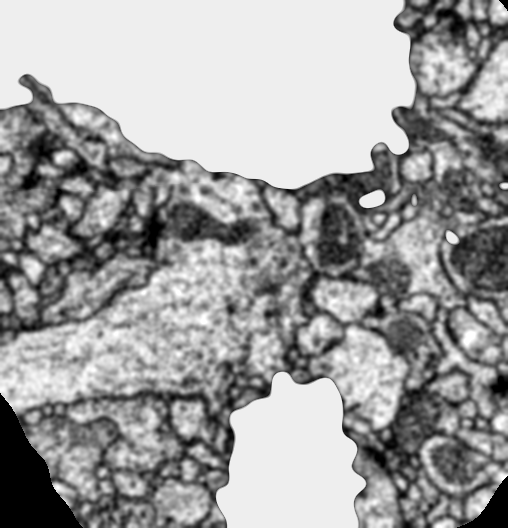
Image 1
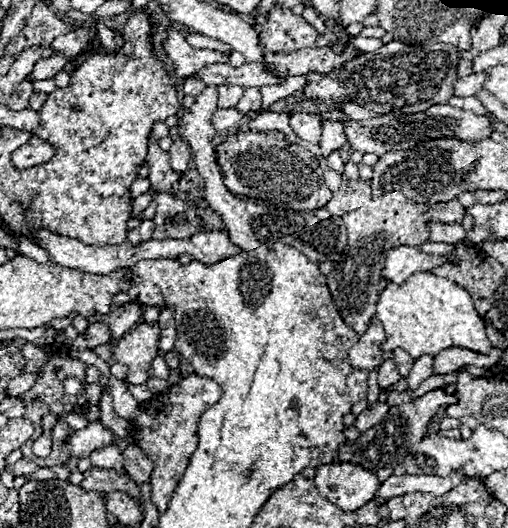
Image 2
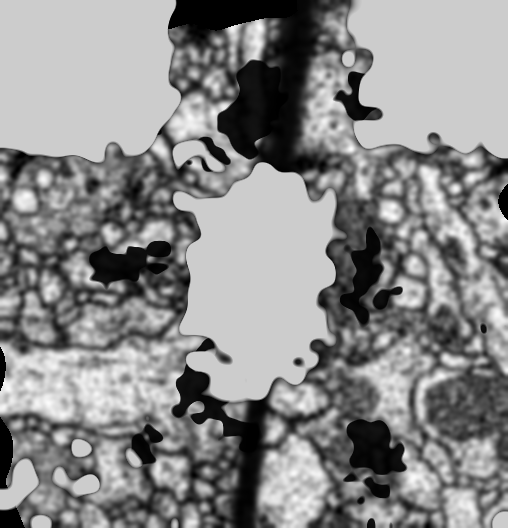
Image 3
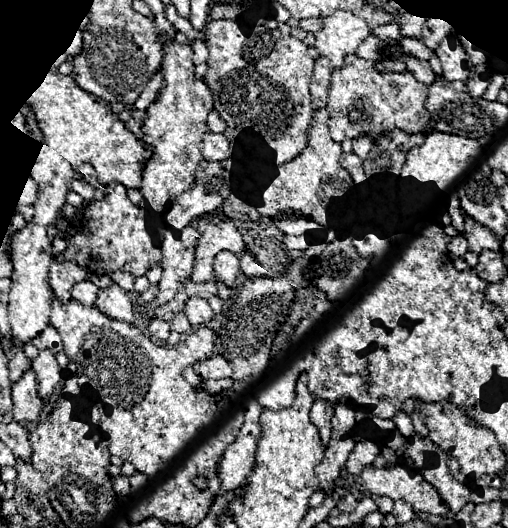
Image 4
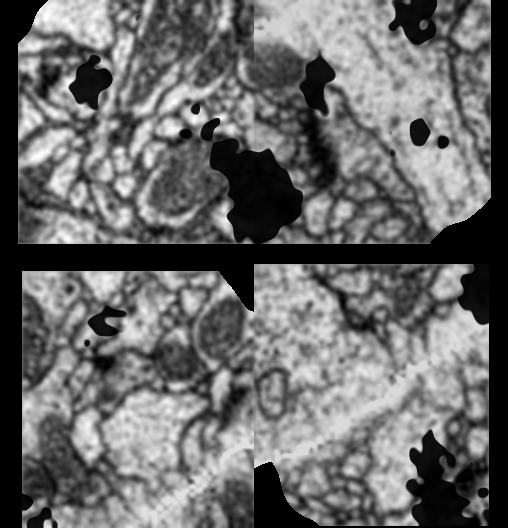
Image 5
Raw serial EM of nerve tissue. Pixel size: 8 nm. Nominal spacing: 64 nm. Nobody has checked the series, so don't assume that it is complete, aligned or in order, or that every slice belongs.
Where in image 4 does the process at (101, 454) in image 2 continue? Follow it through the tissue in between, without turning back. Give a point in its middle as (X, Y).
(484, 515)

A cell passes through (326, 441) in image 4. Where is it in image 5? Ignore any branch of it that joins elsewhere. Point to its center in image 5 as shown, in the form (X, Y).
(477, 411)

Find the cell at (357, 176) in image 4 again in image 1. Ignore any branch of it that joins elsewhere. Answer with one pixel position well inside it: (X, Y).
(425, 306)

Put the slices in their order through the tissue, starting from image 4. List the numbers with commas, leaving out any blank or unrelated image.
4, 3, 1, 5, 2

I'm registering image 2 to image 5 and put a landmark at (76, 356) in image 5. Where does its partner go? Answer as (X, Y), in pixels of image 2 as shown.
(460, 219)

